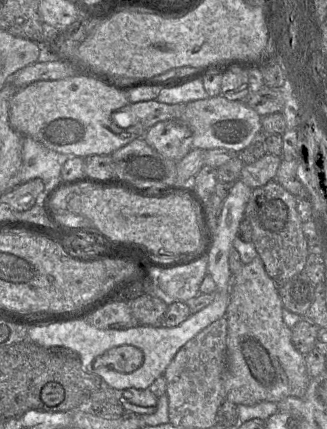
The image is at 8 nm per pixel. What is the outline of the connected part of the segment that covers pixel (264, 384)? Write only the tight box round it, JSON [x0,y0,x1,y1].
[224,256,310,405]

